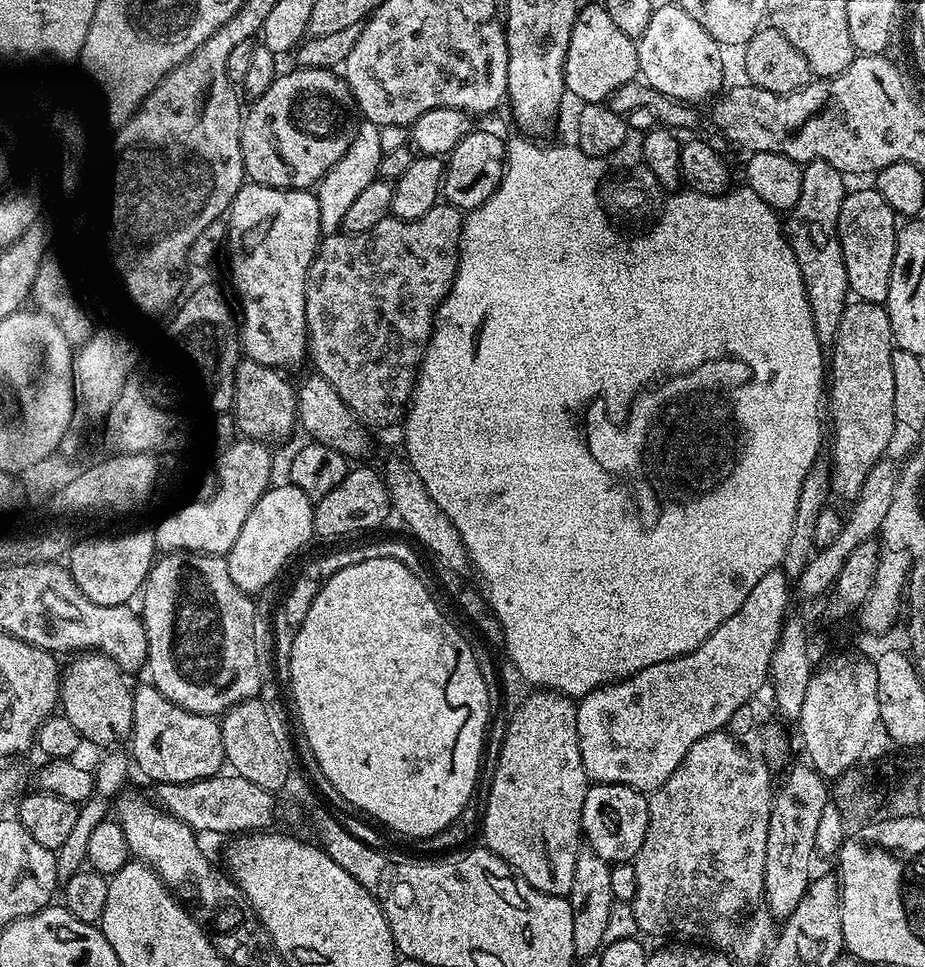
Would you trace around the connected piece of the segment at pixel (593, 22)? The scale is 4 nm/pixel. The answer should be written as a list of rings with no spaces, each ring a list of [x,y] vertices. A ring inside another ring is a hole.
[[[603,3],[588,4],[579,9],[570,34],[570,46],[564,63],[564,87],[584,104],[603,104],[619,87],[635,81],[640,71],[636,41],[614,26]]]

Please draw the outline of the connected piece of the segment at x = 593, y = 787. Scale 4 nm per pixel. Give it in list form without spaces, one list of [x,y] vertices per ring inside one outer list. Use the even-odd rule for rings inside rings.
[[[589,783],[580,823],[587,847],[592,848],[594,854],[598,854],[598,858],[611,865],[635,861],[646,838],[648,801],[649,797],[645,793],[630,786]]]

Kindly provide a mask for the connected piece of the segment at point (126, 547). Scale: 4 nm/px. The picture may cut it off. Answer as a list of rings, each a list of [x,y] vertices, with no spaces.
[[[151,527],[136,528],[133,532],[120,532],[117,536],[104,536],[101,540],[91,540],[84,542],[89,544],[81,543],[71,553],[73,556],[70,575],[72,581],[79,586],[80,593],[90,602],[110,608],[127,605],[132,602],[128,600],[134,599],[135,596],[137,599],[158,556],[155,531]]]

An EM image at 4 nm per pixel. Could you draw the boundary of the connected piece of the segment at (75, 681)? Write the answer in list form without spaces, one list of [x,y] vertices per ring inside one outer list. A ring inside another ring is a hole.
[[[89,652],[87,654],[80,654],[75,657],[76,660],[73,662],[69,668],[66,668],[66,671],[62,676],[62,714],[68,721],[70,722],[70,726],[74,726],[74,730],[78,730],[78,734],[85,741],[88,740],[92,744],[112,744],[108,746],[116,746],[119,740],[127,741],[132,734],[132,719],[134,718],[134,706],[132,705],[132,693],[133,689],[131,687],[128,688],[128,684],[126,681],[125,673],[120,671],[120,668],[112,659],[108,656],[101,656],[98,652]]]

